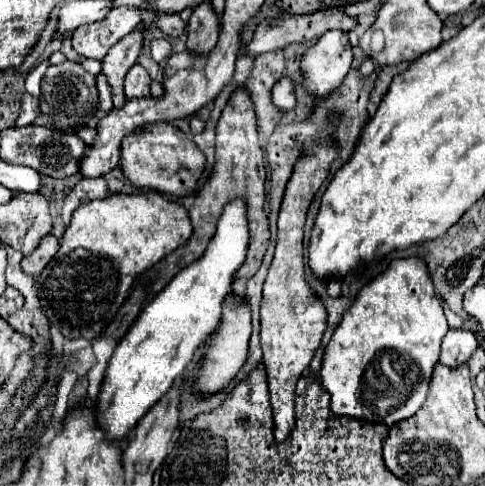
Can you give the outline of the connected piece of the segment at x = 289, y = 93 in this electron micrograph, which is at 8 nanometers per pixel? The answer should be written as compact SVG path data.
M282 76L272 88L272 104L280 112L290 112L296 108L296 88L290 76Z

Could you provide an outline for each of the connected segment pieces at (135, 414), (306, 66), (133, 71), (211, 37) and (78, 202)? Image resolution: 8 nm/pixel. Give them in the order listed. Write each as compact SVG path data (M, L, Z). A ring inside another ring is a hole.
M240 198L224 206L214 238L210 238L204 254L180 270L148 302L114 350L98 396L98 422L112 440L124 440L128 436L136 422L166 394L172 382L184 374L194 352L216 334L222 322L224 302L232 294L234 276L248 254L250 228L246 212L248 204Z
M330 30L302 56L304 86L316 96L324 98L338 88L352 64L352 46L348 32Z
M134 64L128 70L126 80L124 80L126 100L132 100L132 98L148 98L150 96L150 84L152 84L152 78L148 76L148 72L140 64Z
M202 2L194 8L188 20L188 50L208 52L216 46L220 34L220 22L210 2Z
M82 178L64 200L64 206L62 206L64 224L70 222L70 216L76 208L80 208L82 204L94 198L106 198L106 196L108 196L108 186L104 178Z

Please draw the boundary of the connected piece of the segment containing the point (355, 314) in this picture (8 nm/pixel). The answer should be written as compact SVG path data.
M400 258L390 262L382 274L372 278L356 294L324 350L320 382L332 396L332 414L380 422L386 426L416 414L426 400L432 368L440 356L440 342L448 330L442 300L434 290L426 262L422 258Z

